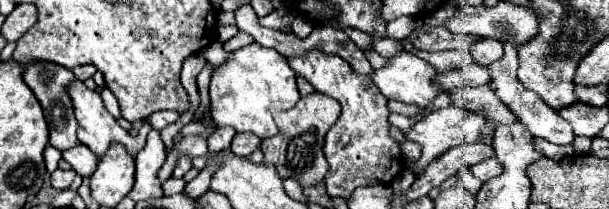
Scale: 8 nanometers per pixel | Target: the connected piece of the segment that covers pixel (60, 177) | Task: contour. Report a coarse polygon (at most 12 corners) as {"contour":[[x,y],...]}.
{"contour":[[61,171],[51,173],[51,187],[57,191],[69,189],[75,173]]}

